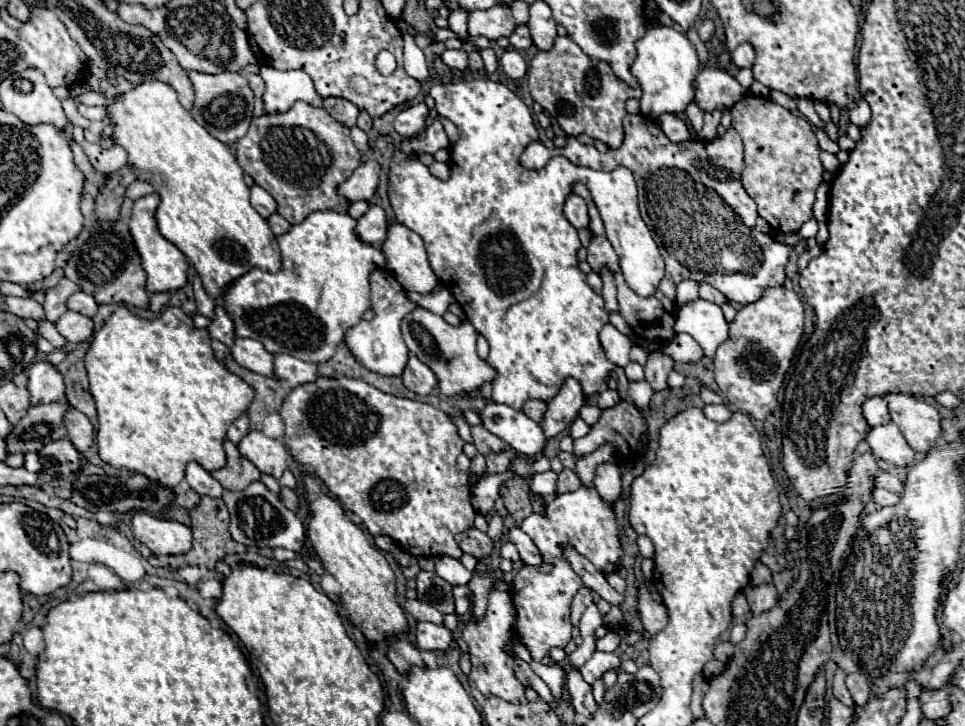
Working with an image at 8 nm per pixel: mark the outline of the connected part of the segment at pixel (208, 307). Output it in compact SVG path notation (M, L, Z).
M198 275L194 277L192 287L194 287L194 295L196 295L196 305L198 305L198 311L200 311L204 317L214 319L214 307L216 307L216 303L214 303L214 299L212 299L212 297L208 297L208 293L204 291L202 281L200 281L200 277L198 277Z

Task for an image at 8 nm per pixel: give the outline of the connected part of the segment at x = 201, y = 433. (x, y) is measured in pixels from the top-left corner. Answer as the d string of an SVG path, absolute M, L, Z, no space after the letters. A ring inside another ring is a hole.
M118 307L110 321L104 323L104 327L94 335L94 341L90 345L90 351L88 351L88 379L90 379L90 389L92 389L92 397L96 401L96 409L98 409L98 433L96 433L96 439L98 439L98 453L102 457L102 461L110 463L112 467L118 467L118 469L128 469L128 471L138 471L138 473L144 473L148 479L156 479L160 481L162 485L166 487L176 487L182 479L184 479L184 473L186 473L186 465L190 461L196 461L200 463L206 471L214 471L214 469L222 469L226 465L226 453L224 453L224 439L226 439L226 429L240 417L246 413L248 405L252 403L254 399L254 389L244 381L240 379L238 375L230 373L212 353L212 347L210 347L210 335L206 329L196 329L192 319L180 309L180 307L166 307L162 311L162 315L158 319L142 319L138 315L134 315L128 307Z

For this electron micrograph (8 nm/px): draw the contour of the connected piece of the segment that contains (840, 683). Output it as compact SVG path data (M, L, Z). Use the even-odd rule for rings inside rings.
M838 669L838 673L834 675L834 681L832 681L832 693L834 693L834 697L840 699L844 705L854 707L854 701L852 701L850 693L848 693L848 689L846 689L846 685L844 685L844 679L846 679L846 673L844 673L842 669Z

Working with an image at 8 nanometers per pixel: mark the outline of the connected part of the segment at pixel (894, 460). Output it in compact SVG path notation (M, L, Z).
M894 423L872 427L866 435L866 441L868 441L872 453L876 453L876 457L880 457L882 461L886 461L890 465L906 467L914 461L916 453L904 441L898 425L894 425Z

